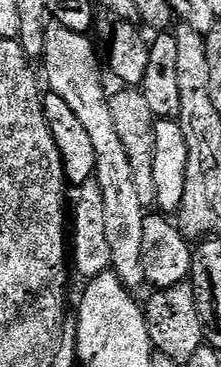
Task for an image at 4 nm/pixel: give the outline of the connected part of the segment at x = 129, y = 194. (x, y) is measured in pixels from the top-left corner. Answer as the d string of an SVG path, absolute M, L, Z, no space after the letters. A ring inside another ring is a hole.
M50 22L42 34L42 66L46 69L49 93L60 96L76 112L76 120L84 124L92 149L96 152L94 175L100 184L101 199L104 200L104 234L110 254L111 271L127 289L136 290L145 283L142 260L142 224L146 215L140 204L132 180L131 162L128 160L126 145L112 123L108 90L98 75L100 58L94 55L94 48L85 33L64 28L58 22Z

